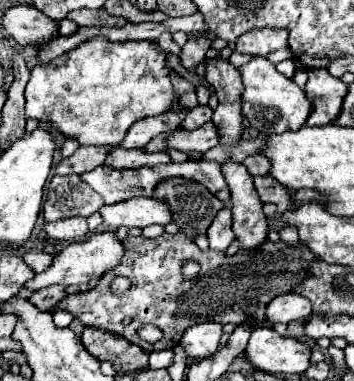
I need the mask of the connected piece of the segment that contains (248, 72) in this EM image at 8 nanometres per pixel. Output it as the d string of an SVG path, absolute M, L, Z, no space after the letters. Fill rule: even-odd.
M255 56L247 64L243 64L239 72L243 80L241 114L249 120L251 128L255 128L263 136L271 136L281 134L285 130L297 130L305 124L311 112L311 104L305 98L305 92L293 80L285 78L275 70L275 64L271 64L263 56Z

